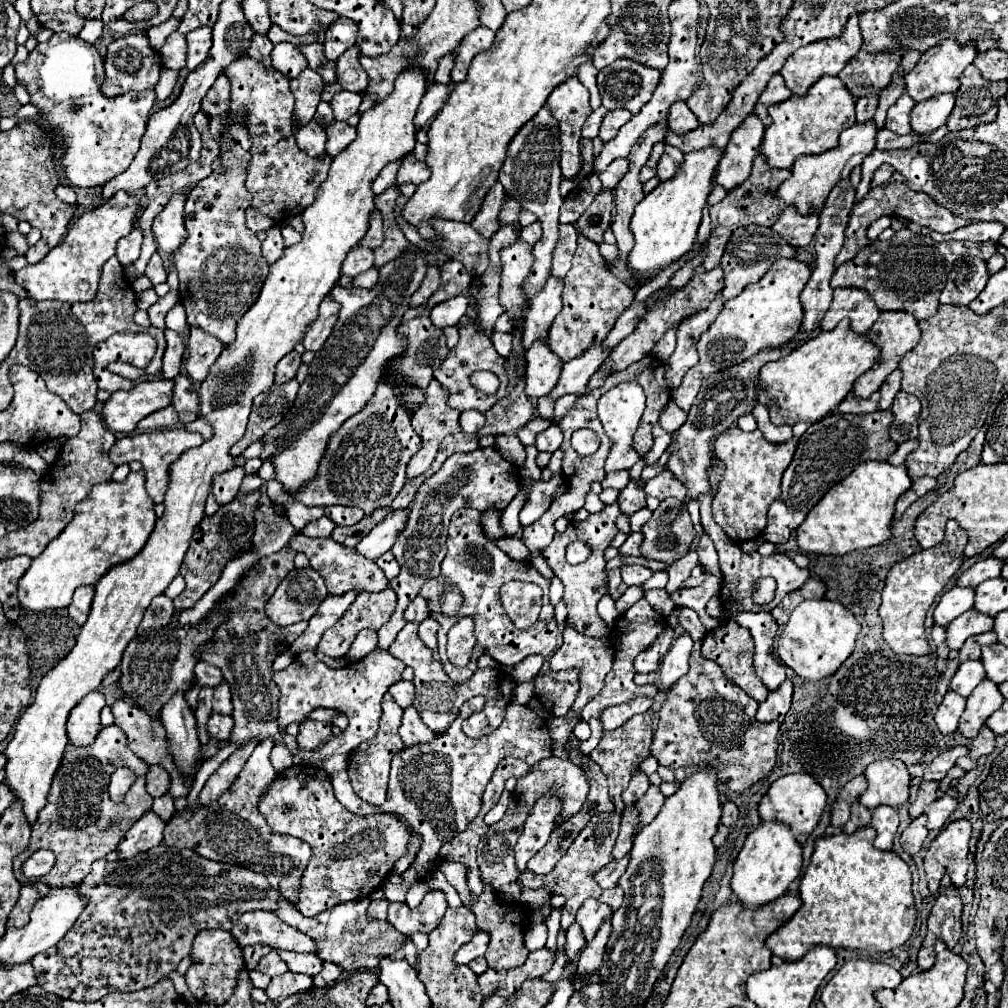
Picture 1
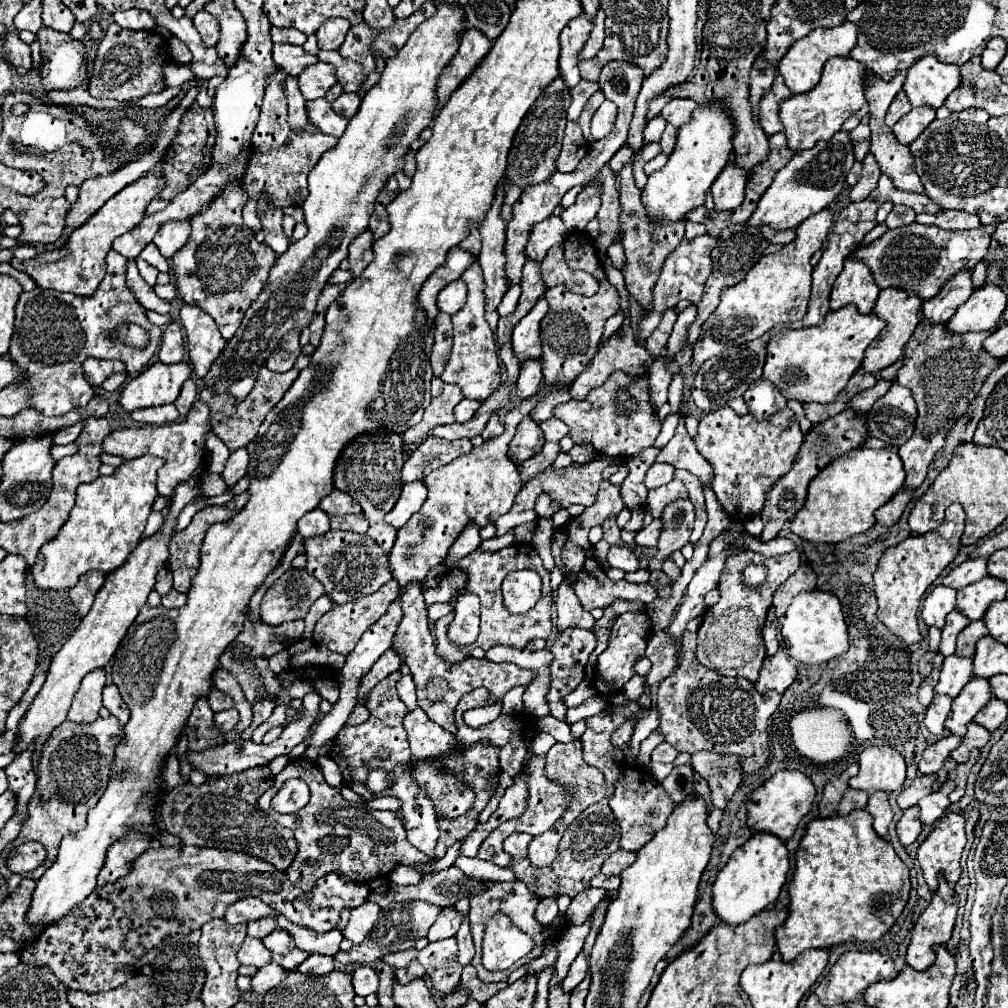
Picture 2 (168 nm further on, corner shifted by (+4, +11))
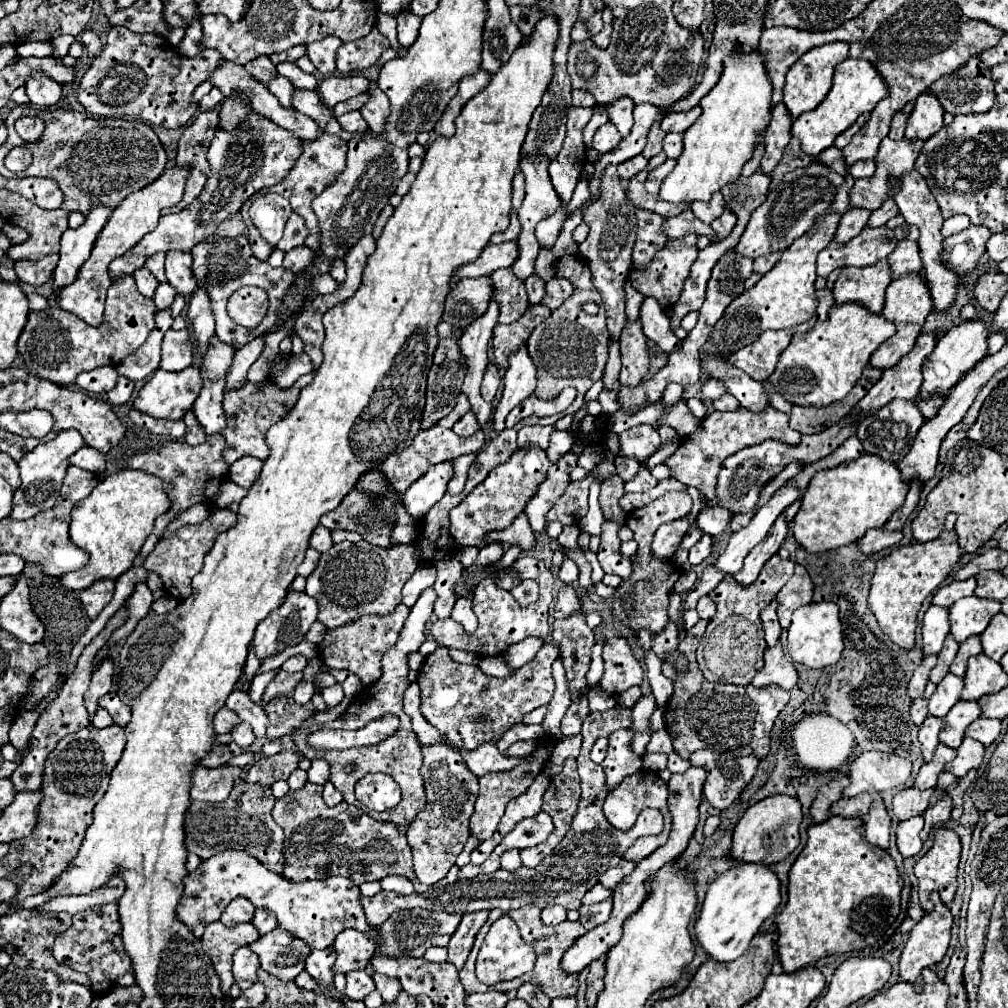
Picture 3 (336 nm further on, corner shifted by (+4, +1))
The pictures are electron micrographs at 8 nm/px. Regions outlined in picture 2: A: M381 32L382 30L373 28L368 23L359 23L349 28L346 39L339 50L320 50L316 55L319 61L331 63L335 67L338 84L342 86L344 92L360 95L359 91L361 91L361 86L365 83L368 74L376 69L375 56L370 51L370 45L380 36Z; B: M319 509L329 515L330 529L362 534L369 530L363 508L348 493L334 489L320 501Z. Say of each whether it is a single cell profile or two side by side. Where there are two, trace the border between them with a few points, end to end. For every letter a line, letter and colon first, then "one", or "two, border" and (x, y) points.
A: two, border (337, 52), (349, 59), (358, 61), (368, 73)
B: two, border (363, 515), (348, 513), (333, 515), (330, 518)

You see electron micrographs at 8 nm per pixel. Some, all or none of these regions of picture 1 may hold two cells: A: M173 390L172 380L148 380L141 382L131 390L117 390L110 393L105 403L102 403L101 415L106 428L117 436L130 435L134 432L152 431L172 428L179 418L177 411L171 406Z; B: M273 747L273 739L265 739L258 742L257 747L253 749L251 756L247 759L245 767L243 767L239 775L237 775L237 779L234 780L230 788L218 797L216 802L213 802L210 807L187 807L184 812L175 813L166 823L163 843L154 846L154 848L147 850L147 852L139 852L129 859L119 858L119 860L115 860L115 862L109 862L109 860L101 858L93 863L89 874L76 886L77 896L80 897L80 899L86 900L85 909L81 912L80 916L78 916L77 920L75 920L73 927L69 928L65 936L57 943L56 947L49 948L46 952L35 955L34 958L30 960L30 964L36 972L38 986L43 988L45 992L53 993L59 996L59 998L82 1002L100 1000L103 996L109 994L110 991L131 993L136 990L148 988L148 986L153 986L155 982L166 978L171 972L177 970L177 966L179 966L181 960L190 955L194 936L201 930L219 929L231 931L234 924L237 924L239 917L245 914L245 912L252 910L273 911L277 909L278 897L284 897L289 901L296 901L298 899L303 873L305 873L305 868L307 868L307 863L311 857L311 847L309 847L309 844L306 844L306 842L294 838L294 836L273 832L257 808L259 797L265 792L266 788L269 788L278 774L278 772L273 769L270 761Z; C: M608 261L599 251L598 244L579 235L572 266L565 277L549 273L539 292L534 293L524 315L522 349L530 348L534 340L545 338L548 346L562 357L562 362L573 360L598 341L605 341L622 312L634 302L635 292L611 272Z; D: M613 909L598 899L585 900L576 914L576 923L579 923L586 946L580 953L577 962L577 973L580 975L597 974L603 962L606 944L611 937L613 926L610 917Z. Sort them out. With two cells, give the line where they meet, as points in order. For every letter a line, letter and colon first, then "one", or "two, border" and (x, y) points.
A: two, border (170, 405), (167, 404), (145, 415), (136, 424), (137, 431)
B: two, border (163, 843), (178, 848), (186, 847), (209, 859), (236, 863), (261, 873), (280, 896)
C: two, border (563, 278), (564, 287), (561, 295), (561, 307), (552, 319), (545, 338)
D: two, border (609, 919), (607, 918), (596, 930), (593, 937), (586, 942)

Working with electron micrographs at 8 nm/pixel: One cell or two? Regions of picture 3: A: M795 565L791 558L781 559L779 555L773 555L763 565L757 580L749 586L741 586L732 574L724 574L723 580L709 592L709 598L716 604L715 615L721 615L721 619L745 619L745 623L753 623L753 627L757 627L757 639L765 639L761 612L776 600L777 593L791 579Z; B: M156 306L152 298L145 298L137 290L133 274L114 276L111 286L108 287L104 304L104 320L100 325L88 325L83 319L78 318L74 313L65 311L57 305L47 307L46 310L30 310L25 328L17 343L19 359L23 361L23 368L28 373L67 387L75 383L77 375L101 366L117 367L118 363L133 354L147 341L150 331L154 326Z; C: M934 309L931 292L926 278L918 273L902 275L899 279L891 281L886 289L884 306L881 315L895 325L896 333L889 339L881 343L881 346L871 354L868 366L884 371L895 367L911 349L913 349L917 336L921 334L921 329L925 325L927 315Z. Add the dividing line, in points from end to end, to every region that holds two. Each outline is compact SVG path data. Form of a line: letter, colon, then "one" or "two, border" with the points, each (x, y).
A: one
B: one
C: one

